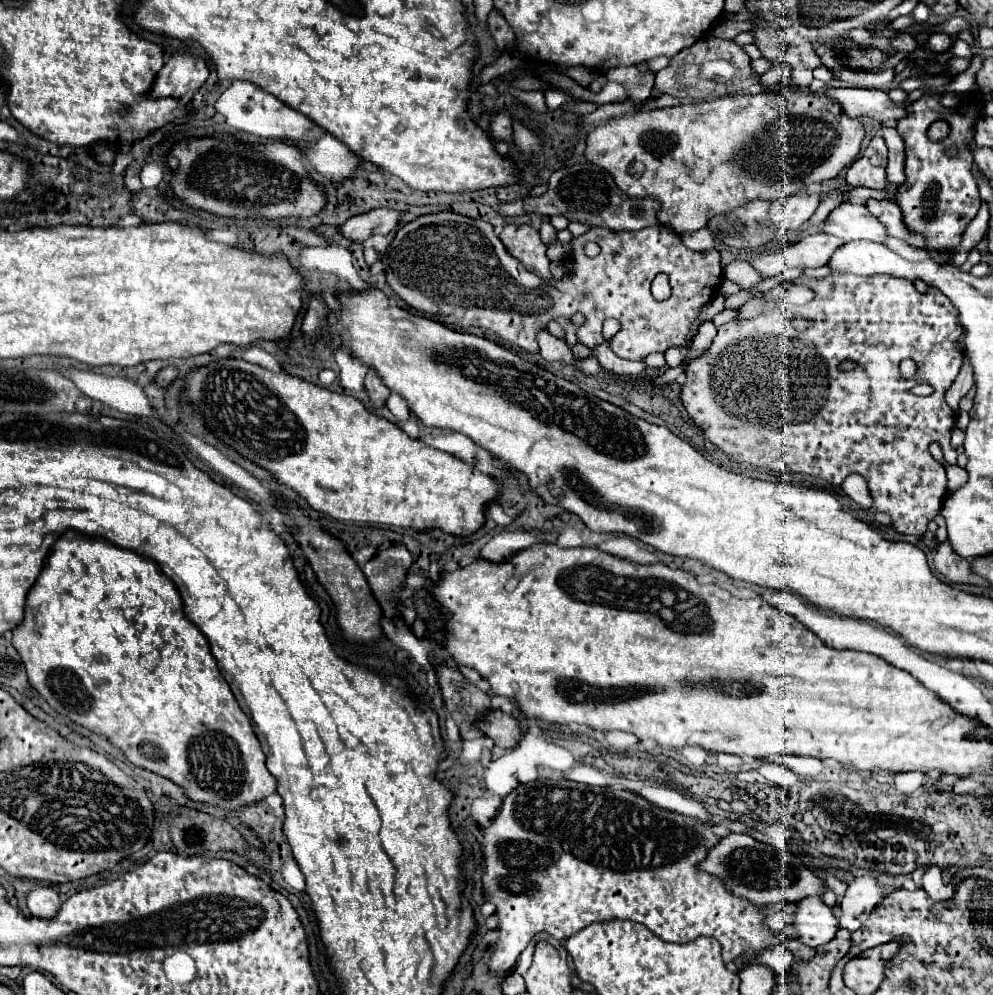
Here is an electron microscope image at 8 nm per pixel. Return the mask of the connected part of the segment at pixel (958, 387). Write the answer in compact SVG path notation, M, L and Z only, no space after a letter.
M965 355L963 365L961 365L961 371L959 371L955 383L953 383L953 385L949 387L949 391L945 393L947 403L949 403L951 407L959 409L959 401L969 393L969 389L971 389L973 385L975 385L975 381L973 381L973 367L971 367L967 355Z

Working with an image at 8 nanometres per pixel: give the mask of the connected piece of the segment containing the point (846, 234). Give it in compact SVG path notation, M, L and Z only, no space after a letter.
M843 203L837 209L833 209L829 219L825 221L823 233L841 237L847 243L857 239L875 241L875 243L887 241L885 227L867 211L867 207L853 203Z

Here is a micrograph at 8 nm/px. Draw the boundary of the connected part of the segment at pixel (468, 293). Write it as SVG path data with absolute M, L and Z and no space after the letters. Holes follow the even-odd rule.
M443 211L435 215L417 217L413 223L401 227L401 231L397 231L395 241L381 257L381 261L385 265L387 283L413 309L423 311L427 315L439 315L441 321L455 325L459 329L487 327L501 339L507 339L529 353L539 351L537 331L545 329L547 323L557 317L569 319L573 313L581 311L585 315L585 323L577 327L577 337L587 347L595 347L605 341L601 335L603 321L615 317L621 321L623 329L609 341L609 345L617 357L629 361L643 361L649 353L655 351L665 353L671 347L683 345L689 335L691 323L697 319L701 307L707 301L711 301L723 279L719 253L715 249L705 253L689 251L681 243L681 239L677 239L677 233L659 225L633 233L613 233L603 227L593 227L585 235L571 241L571 251L575 259L573 275L565 275L561 281L555 279L545 281L535 273L529 273L515 257L511 257L505 251L505 245L495 235L491 223ZM587 241L595 241L601 247L601 253L597 257L587 257L583 253ZM659 273L669 275L671 297L665 301L657 301L651 295L651 281Z

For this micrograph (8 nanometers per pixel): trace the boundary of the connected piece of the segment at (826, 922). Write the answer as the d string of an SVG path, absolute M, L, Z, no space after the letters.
M809 897L797 903L795 927L801 933L801 943L809 947L819 947L829 943L837 935L839 919L833 915L831 907L823 903L821 897Z

